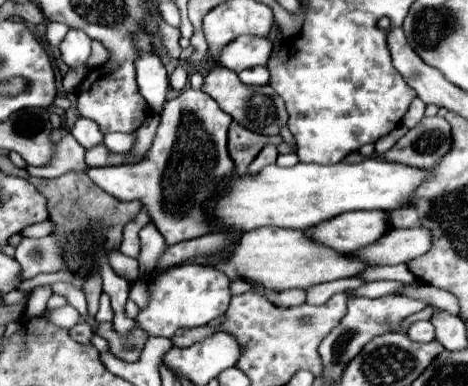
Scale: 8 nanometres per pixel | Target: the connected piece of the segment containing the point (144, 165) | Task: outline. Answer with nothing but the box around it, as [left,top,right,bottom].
[27,89,235,245]

